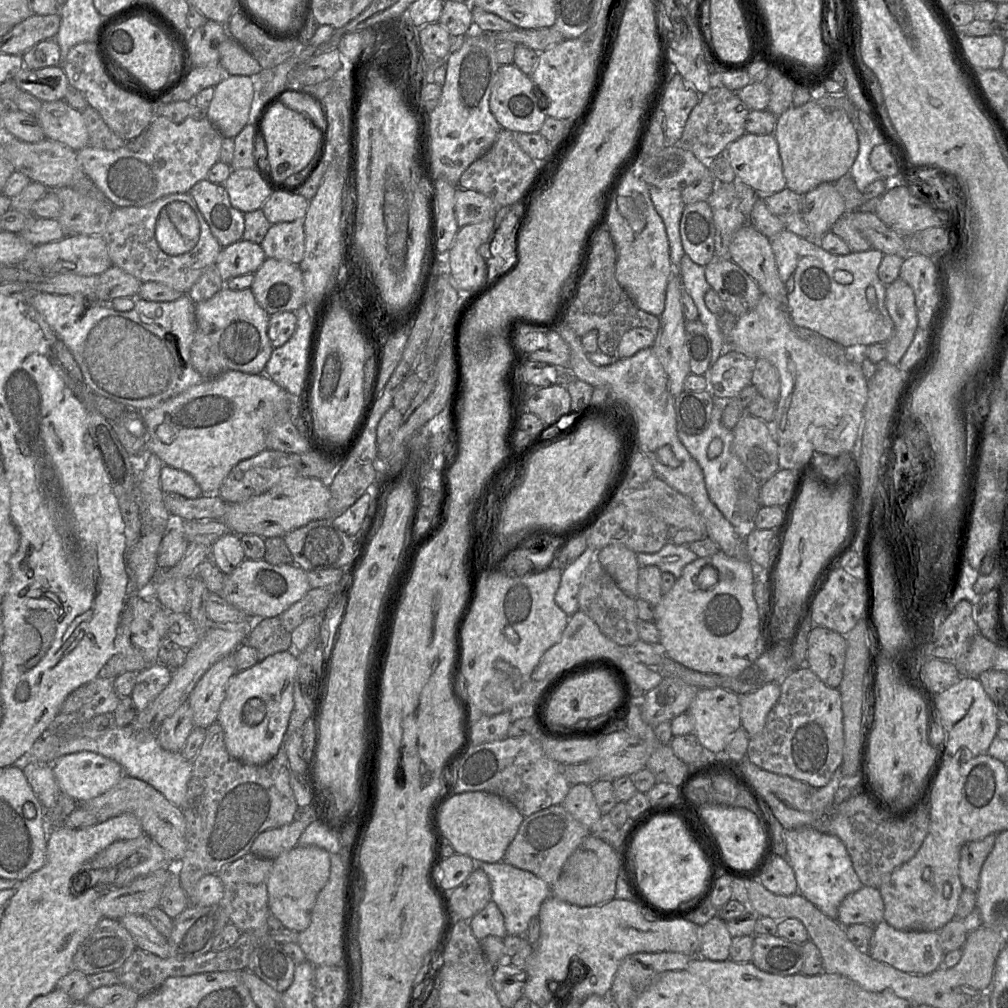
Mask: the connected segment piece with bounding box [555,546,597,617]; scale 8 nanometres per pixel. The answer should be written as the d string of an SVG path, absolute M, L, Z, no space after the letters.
M588 547L571 565L562 569L561 582L555 595L556 604L569 616L579 611L578 594L583 574L594 560L597 550Z

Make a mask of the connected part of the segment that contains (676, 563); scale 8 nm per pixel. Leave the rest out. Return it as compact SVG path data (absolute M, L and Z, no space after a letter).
M668 541L658 552L637 553L639 567L654 565L661 572L670 572L676 579L681 576L683 568L697 558L688 545L676 545L672 541Z

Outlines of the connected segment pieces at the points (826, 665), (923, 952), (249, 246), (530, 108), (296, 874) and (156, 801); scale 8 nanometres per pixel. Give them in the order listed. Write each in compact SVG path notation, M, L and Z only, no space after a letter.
M814 625L808 634L806 666L828 687L838 689L845 664L844 635Z
M885 920L874 926L874 933L866 951L877 961L915 975L935 972L942 966L945 956L939 945L938 931L901 931L890 926Z
M242 239L223 247L215 266L221 278L227 282L233 277L255 273L266 258L260 244Z
M514 64L500 65L489 99L490 111L503 129L513 132L539 132L548 117L533 90L533 81Z
M299 846L273 861L267 881L268 908L282 925L298 933L307 929L318 893L330 874L330 853L318 846Z
M125 775L114 787L105 793L84 801L81 804L96 816L98 822L125 812L133 813L139 820L144 833L163 847L174 868L184 857L186 841L186 821L182 810L169 802L165 796L150 784L129 775Z

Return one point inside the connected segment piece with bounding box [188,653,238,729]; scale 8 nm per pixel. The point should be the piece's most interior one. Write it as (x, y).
(205, 699)

